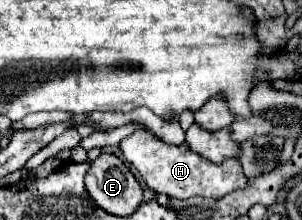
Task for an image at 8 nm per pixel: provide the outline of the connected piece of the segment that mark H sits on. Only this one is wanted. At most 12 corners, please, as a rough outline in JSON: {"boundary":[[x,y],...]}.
{"boundary":[[146,130],[120,142],[156,194],[222,198],[244,188],[238,160],[214,164]]}

